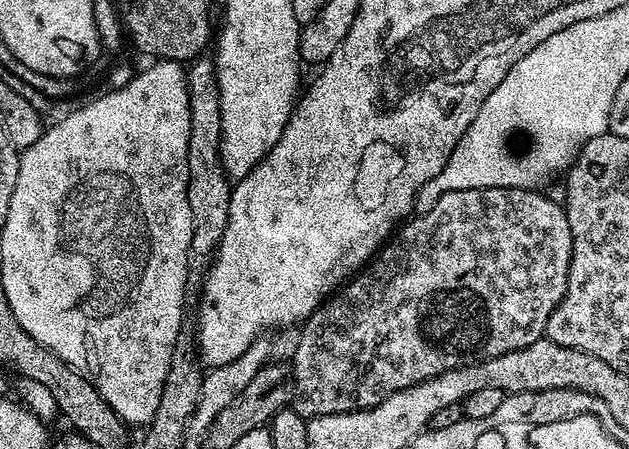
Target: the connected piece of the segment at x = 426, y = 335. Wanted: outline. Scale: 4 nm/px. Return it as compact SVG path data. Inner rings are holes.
M491 187L490 189L447 191L437 200L435 207L431 207L426 213L417 213L412 219L406 220L396 230L392 240L380 250L379 255L374 256L373 260L368 262L352 280L342 284L312 315L305 318L300 326L301 337L299 333L293 347L292 408L306 419L332 413L349 413L353 409L370 409L383 403L383 399L387 399L387 395L395 391L418 385L420 381L426 381L429 377L438 377L456 369L462 364L463 359L498 357L507 351L522 349L542 340L545 337L547 319L551 319L555 307L565 294L572 250L571 225L567 223L567 215L562 202L544 197L537 189Z

